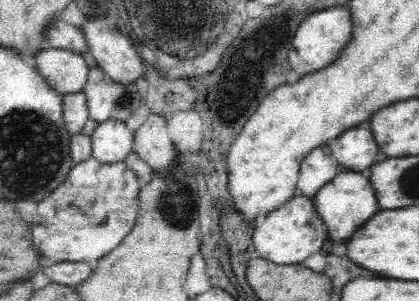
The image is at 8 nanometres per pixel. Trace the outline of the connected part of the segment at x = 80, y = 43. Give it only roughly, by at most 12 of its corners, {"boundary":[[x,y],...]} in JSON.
{"boundary":[[63,20],[45,27],[45,45],[87,53],[81,27]]}

